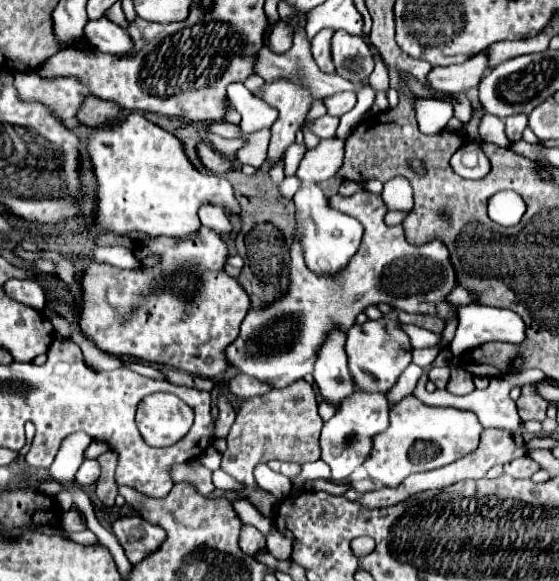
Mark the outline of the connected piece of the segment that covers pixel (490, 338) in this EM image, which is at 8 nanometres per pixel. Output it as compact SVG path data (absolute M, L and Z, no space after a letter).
M472 304L472 306L458 306L458 328L454 340L450 342L450 350L458 358L486 342L510 342L520 346L524 340L526 340L526 324L516 312L486 304Z

